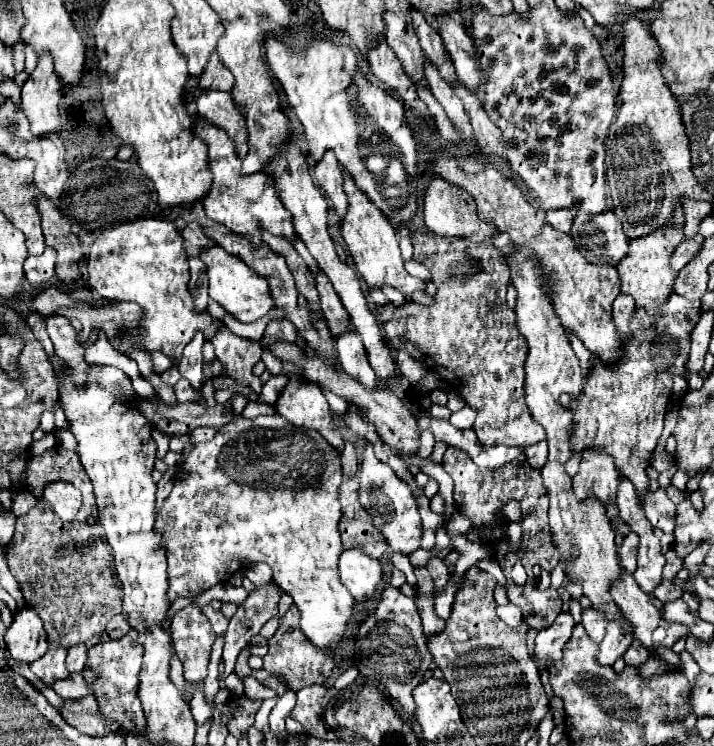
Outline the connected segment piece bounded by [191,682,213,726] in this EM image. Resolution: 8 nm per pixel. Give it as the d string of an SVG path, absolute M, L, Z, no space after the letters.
M195 682L191 684L191 692L193 692L193 698L191 698L191 712L193 712L193 717L197 726L199 726L199 724L203 724L203 722L213 717L213 711L205 704L205 698L203 698L203 694L197 690L197 684L195 684Z

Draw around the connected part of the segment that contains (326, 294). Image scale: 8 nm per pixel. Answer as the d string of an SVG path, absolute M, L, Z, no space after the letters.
M317 270L315 284L317 284L317 292L319 292L319 304L321 304L323 318L325 318L327 326L331 328L331 332L337 334L337 332L341 332L341 328L345 328L349 316L347 316L347 312L341 304L341 298L337 296L337 292L325 272Z

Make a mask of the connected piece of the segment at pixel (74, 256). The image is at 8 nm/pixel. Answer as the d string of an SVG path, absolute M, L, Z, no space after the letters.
M37 198L37 210L41 216L41 228L47 246L53 246L59 254L59 264L67 262L79 262L85 254L81 250L81 244L71 230L71 222L45 198Z

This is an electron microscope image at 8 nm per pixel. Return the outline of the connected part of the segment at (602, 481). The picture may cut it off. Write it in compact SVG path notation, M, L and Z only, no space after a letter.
M585 448L583 460L577 476L573 478L573 488L577 496L585 496L585 492L593 492L601 502L613 502L617 494L617 468L613 456L605 452L605 448Z

